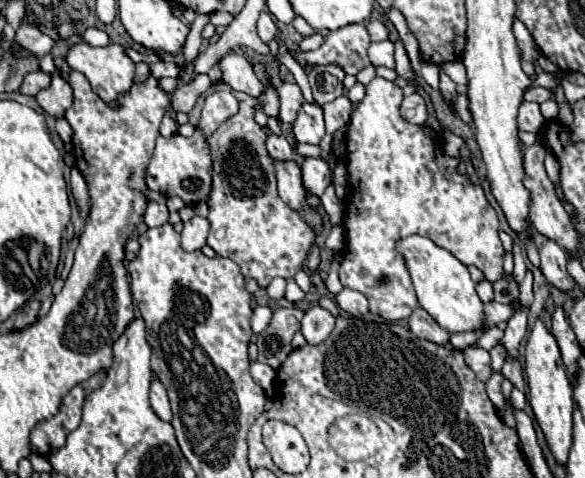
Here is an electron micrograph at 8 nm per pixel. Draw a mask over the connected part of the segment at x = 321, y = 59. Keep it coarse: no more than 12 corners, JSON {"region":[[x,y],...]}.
{"region":[[366,26],[328,32],[314,52],[288,52],[300,66],[336,64],[346,74],[370,66]]}

